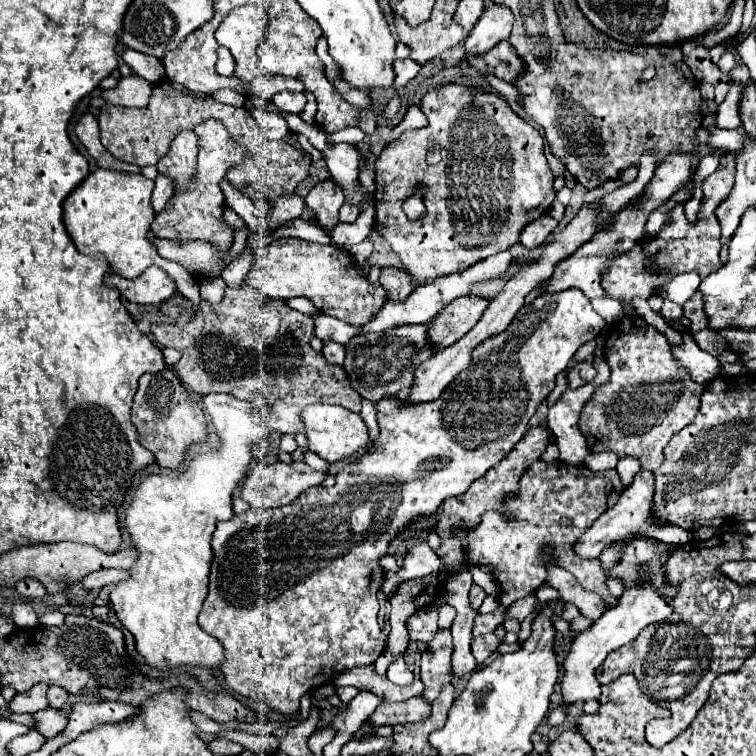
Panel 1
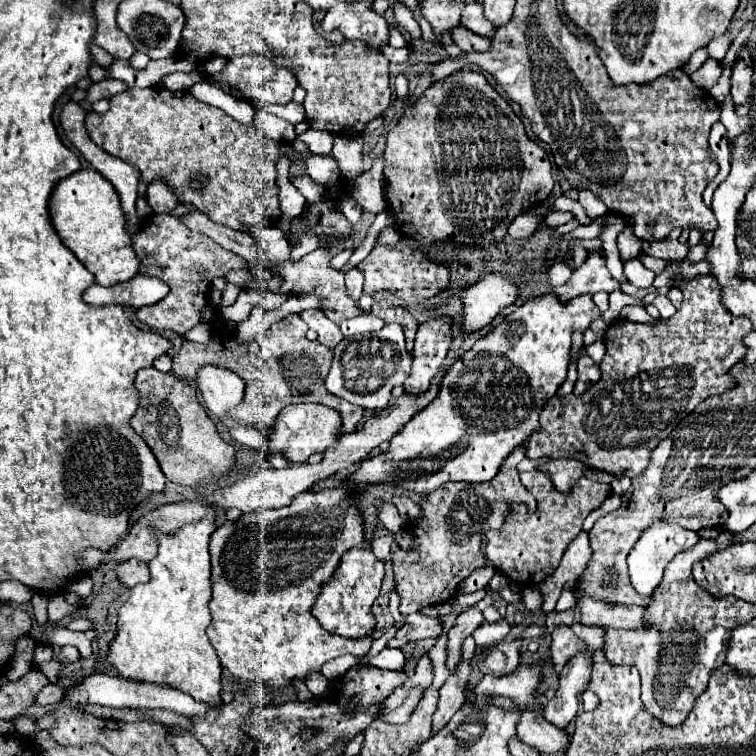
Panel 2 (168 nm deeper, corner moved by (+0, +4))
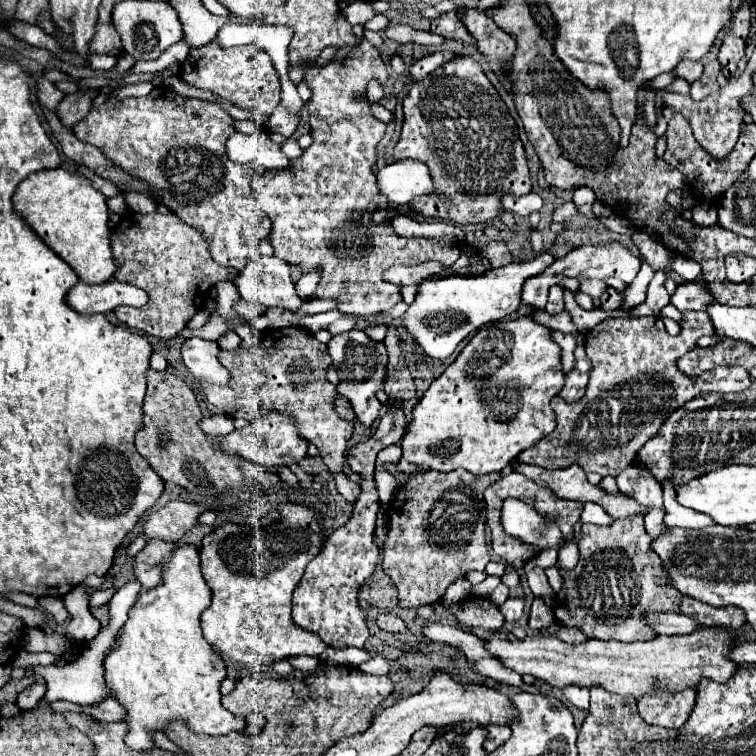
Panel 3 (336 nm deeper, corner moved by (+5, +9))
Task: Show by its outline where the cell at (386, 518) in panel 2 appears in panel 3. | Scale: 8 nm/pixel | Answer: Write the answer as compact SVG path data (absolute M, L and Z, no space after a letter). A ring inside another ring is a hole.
M294 329L294 335L280 337L276 345L268 349L260 347L240 353L220 351L218 359L230 371L230 383L228 385L202 383L208 403L220 407L230 417L244 417L248 421L260 419L262 415L266 417L270 411L288 413L294 419L298 433L302 433L304 439L318 447L324 463L334 473L338 493L346 501L354 503L360 491L356 489L356 483L348 481L346 475L342 473L344 463L342 457L346 451L346 441L352 435L352 425L342 421L334 411L336 387L326 381L326 369L332 363L326 345L316 341L310 333Z

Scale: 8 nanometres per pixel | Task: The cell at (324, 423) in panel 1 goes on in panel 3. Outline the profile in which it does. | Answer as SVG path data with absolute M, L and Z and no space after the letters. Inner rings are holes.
M272 411L268 417L256 423L248 423L246 427L220 437L216 449L226 455L238 455L242 459L248 459L260 467L290 467L306 457L306 441L298 435L296 425L290 421L290 417L278 411Z

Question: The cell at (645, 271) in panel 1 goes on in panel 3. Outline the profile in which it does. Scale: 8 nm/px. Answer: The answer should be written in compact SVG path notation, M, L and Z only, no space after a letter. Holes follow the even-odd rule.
M554 285L550 289L550 295L548 295L548 303L546 303L546 311L550 315L558 315L564 311L564 289Z

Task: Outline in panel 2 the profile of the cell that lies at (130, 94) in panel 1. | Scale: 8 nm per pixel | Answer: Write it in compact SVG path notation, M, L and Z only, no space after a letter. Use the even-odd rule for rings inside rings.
M107 78L107 80L103 80L103 82L97 82L97 84L93 84L89 90L87 90L87 100L83 100L81 102L81 106L85 108L85 110L91 110L91 104L93 102L97 102L97 100L101 100L101 98L113 98L115 94L119 94L119 92L125 92L129 86L123 82L123 80L115 80L115 78Z

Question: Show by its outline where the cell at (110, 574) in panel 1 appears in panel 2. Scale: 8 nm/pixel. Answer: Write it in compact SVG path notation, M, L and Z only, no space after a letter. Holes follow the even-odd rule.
M127 560L117 564L113 570L117 572L117 580L127 588L133 588L139 582L149 582L149 568L145 562Z

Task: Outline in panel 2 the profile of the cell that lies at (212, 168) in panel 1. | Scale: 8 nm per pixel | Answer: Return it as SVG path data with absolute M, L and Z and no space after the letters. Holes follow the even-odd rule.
M155 214L149 222L149 228L143 228L133 236L133 248L141 260L139 274L157 276L171 288L169 294L157 304L139 308L137 318L153 328L173 330L177 334L185 334L199 322L201 306L207 304L207 294L215 276L225 276L235 268L247 268L243 258L221 248L215 244L215 240L199 232L191 232L175 214Z

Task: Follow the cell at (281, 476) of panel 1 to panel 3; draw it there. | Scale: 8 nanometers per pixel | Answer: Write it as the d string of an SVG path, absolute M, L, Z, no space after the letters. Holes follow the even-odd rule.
M170 501L166 503L166 507L146 519L142 533L148 539L178 541L190 527L196 525L196 519L202 511L206 511L206 505Z

